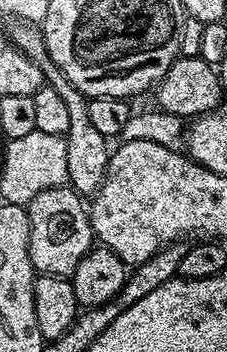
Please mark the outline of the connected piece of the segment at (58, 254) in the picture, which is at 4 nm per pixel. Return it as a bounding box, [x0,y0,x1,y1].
[25,186,93,277]

